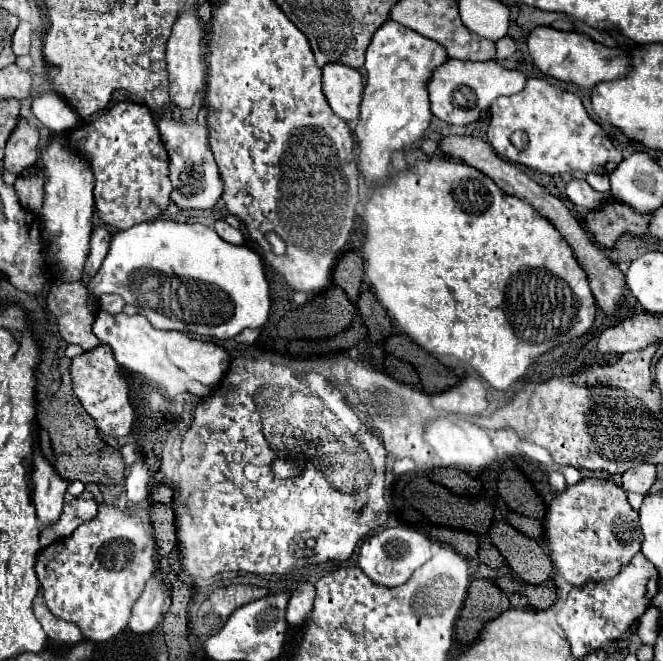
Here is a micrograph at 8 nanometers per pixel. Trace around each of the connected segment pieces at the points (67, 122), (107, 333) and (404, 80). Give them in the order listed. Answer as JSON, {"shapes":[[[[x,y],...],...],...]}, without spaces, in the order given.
{"shapes":[[[[42,92],[32,100],[32,114],[48,126],[52,132],[64,132],[76,126],[78,114],[70,108],[62,96],[50,92]]],[[[98,308],[94,312],[92,332],[98,336],[102,344],[108,344],[112,348],[116,362],[122,368],[140,374],[148,382],[160,386],[168,398],[174,398],[180,392],[190,392],[198,398],[210,396],[210,392],[216,390],[222,376],[226,374],[226,364],[230,364],[230,356],[222,346],[192,340],[182,332],[158,330],[150,326],[148,320],[140,314],[128,316],[120,312],[114,316]]],[[[386,20],[366,50],[366,88],[360,104],[360,120],[356,126],[358,138],[358,170],[368,186],[378,186],[390,178],[390,156],[394,150],[404,150],[418,142],[430,126],[432,112],[426,94],[426,82],[436,66],[446,60],[446,50],[430,38]]]]}

